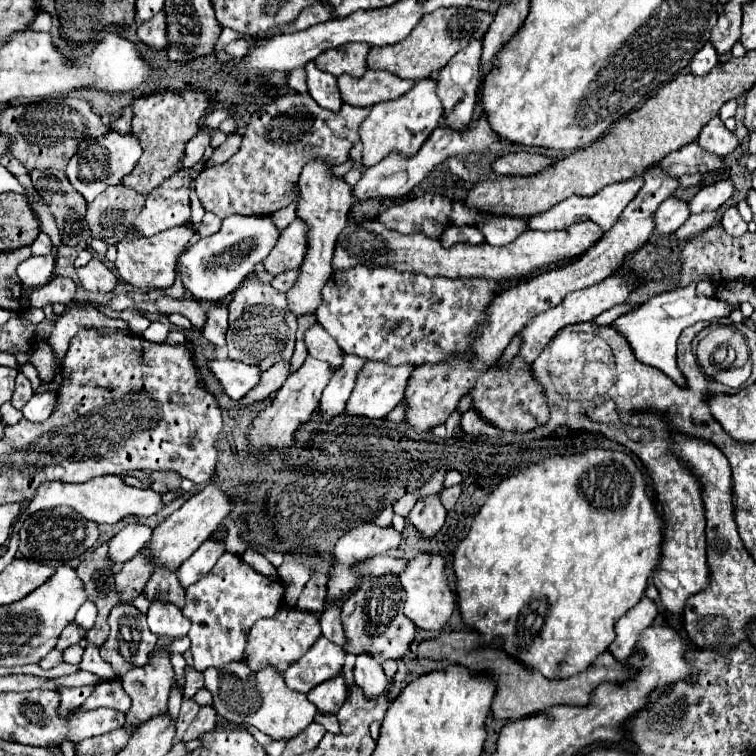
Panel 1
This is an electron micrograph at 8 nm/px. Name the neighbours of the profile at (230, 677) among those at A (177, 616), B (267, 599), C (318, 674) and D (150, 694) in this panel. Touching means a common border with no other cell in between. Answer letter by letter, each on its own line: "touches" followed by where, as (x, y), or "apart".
A: apart
B: touches (222, 666)
C: touches (290, 688)
D: apart

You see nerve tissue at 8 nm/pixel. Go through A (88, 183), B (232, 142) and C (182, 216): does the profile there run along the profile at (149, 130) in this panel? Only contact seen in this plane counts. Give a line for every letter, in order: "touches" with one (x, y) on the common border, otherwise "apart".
A: touches (138, 158)
B: apart
C: touches (147, 191)

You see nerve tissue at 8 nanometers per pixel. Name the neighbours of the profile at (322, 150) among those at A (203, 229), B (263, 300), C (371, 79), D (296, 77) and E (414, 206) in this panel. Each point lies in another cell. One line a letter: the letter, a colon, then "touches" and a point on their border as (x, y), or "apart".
A: touches (215, 214)
B: apart
C: touches (356, 105)
D: touches (299, 92)
E: apart

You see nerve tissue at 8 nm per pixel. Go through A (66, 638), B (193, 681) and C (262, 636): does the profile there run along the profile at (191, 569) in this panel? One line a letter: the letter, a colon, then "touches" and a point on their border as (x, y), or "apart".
A: apart
B: apart
C: apart

